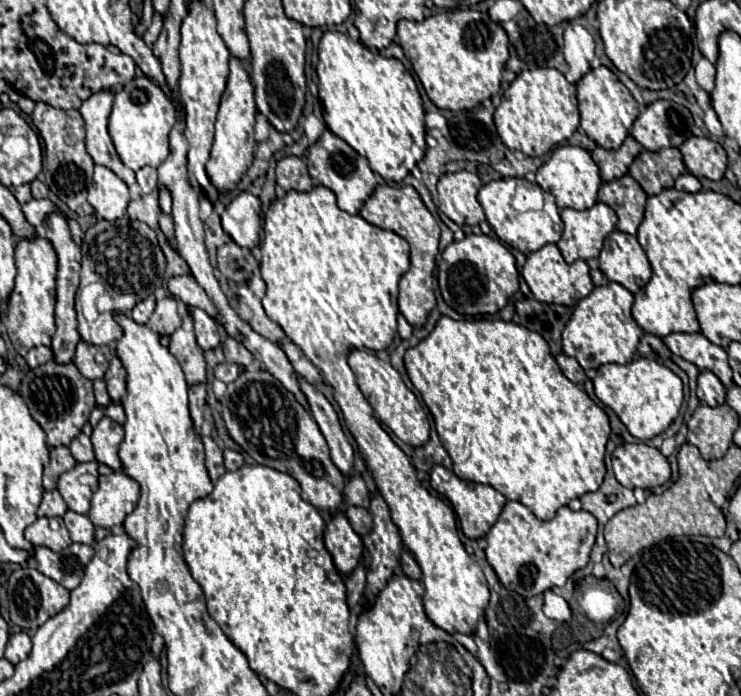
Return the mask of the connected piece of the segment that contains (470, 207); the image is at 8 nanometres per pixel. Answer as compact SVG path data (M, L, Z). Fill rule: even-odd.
M469 171L441 175L437 183L439 209L459 227L479 225L485 219L483 207L477 201L477 191L481 189L481 185L483 183L479 181L479 177Z

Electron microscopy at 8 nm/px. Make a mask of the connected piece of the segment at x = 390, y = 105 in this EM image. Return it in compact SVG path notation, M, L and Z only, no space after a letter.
M325 31L319 41L319 99L327 127L349 143L385 181L403 181L425 155L425 111L415 79L395 57L371 53L361 41Z

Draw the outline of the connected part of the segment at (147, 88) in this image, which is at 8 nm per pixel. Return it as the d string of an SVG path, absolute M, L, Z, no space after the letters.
M141 75L129 81L117 95L109 115L109 135L125 167L137 171L145 165L159 167L169 155L169 133L177 121L177 111L171 99L153 83L153 79Z

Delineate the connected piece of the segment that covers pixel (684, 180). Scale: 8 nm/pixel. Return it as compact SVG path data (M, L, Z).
M685 173L685 175L679 175L679 177L675 179L675 189L679 189L679 191L689 191L689 193L697 193L697 191L701 189L701 183L699 183L699 179L697 179L695 175Z

